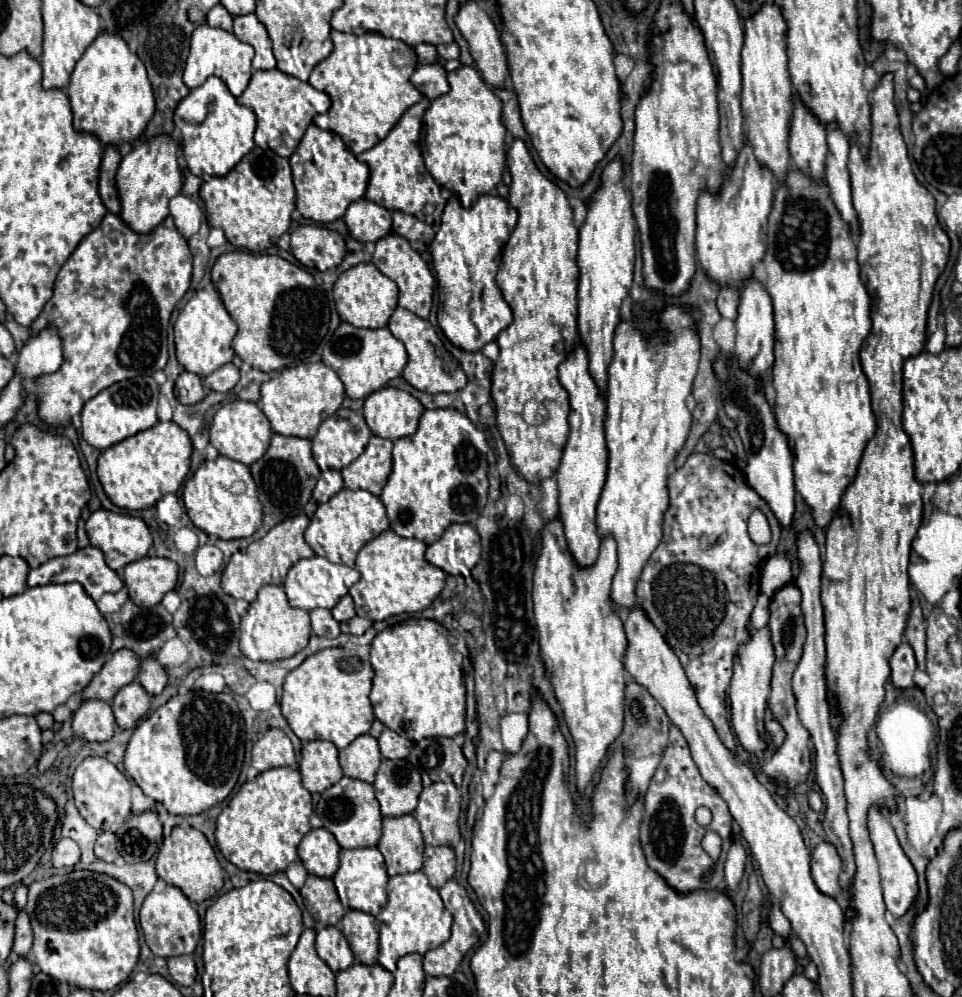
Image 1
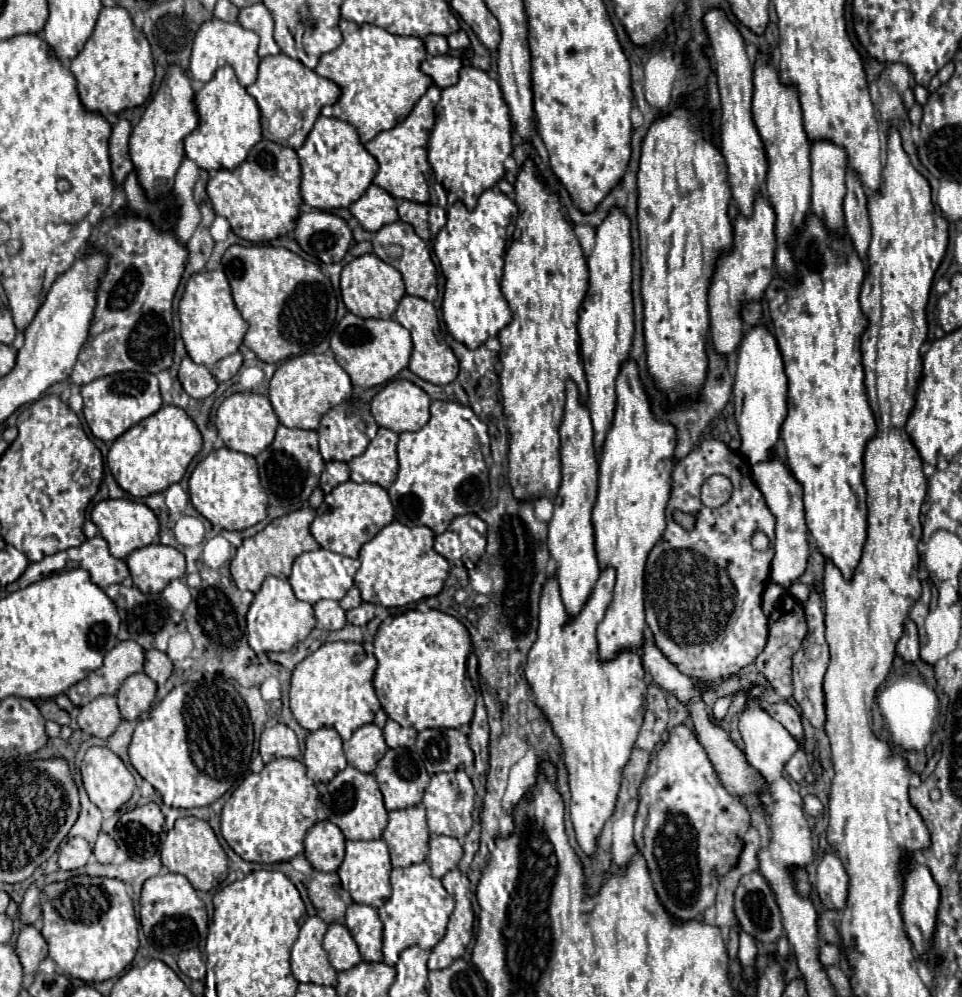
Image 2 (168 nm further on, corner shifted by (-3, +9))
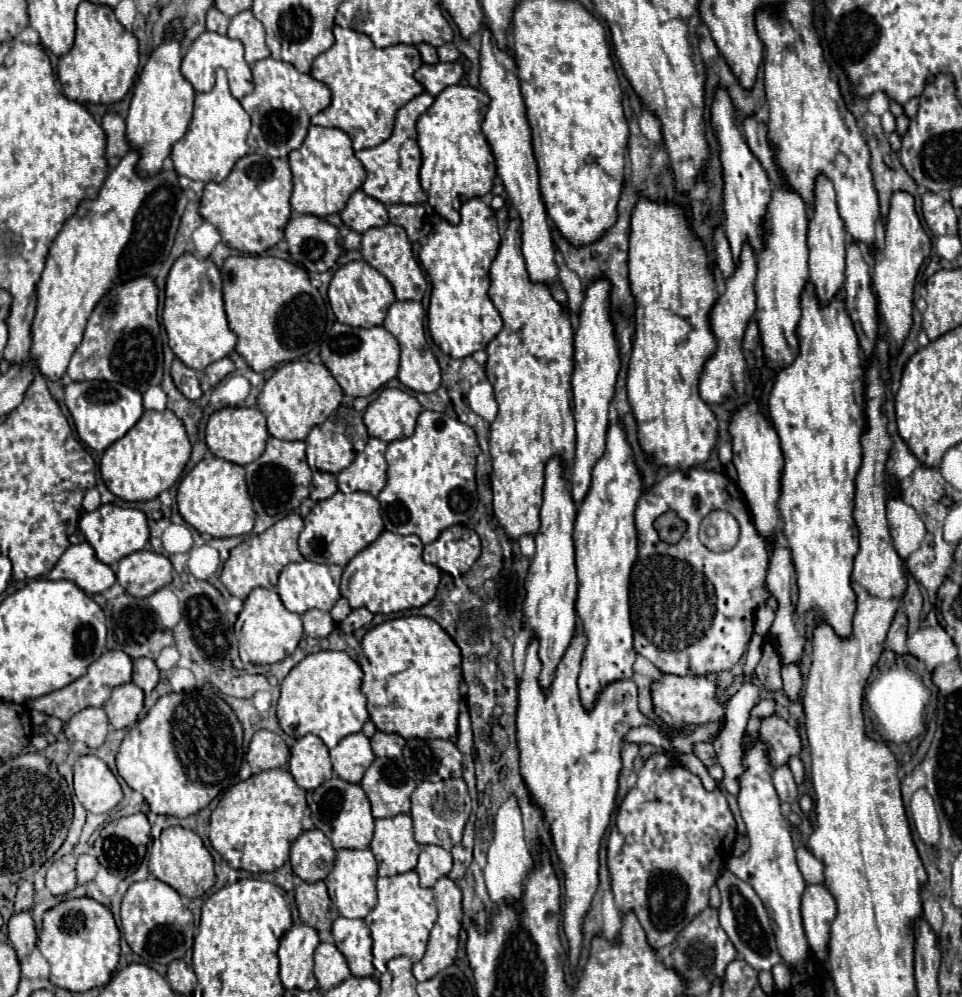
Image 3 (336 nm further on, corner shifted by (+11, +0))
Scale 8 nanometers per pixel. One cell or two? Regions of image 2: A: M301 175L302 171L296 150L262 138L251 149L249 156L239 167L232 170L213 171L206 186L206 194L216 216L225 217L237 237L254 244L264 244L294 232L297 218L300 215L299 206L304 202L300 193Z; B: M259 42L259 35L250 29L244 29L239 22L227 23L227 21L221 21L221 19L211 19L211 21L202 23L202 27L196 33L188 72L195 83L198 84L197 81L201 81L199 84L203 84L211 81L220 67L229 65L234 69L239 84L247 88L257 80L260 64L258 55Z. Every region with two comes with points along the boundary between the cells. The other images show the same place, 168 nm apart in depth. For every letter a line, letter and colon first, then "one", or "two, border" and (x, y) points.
A: one
B: one

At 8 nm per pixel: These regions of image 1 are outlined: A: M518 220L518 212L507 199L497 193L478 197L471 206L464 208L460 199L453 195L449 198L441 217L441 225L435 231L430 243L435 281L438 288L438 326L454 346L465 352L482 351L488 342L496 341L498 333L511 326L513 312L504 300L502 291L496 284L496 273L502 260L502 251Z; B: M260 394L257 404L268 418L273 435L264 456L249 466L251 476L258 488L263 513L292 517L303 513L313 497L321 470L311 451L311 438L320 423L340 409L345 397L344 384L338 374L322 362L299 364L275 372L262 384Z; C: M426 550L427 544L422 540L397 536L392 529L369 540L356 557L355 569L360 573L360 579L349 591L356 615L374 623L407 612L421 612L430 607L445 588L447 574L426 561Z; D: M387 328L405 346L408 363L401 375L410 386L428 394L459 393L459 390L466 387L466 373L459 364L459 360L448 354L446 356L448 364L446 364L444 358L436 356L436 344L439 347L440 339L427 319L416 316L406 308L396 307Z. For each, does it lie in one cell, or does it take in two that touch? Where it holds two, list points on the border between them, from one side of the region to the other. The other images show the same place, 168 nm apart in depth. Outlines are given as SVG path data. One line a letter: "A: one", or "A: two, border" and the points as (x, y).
A: one
B: two, border (273, 433), (292, 436), (310, 439)
C: one
D: one

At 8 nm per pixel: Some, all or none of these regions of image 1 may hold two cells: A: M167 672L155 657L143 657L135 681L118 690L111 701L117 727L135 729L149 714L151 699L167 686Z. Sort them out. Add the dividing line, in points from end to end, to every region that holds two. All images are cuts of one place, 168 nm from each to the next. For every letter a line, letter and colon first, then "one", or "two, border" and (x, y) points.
A: two, border (135, 681), (143, 689), (151, 698)

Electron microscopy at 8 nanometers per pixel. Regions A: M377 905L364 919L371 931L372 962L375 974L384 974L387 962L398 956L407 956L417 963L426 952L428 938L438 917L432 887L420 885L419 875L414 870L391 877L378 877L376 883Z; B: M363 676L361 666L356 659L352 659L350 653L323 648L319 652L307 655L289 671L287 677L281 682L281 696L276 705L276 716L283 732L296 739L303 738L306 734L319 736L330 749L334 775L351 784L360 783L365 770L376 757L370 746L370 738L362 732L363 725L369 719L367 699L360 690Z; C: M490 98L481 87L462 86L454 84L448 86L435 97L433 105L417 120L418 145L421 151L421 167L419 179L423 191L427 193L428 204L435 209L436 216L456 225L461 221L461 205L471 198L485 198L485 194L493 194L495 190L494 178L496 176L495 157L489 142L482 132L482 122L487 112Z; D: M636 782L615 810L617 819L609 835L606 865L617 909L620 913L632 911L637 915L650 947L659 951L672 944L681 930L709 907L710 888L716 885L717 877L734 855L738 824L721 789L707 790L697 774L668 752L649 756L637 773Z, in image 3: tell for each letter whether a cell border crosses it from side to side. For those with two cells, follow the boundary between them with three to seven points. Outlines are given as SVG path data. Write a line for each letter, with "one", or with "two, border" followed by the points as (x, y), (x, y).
A: one
B: two, border (361, 731), (346, 735), (335, 747), (330, 749)
C: one
D: one

